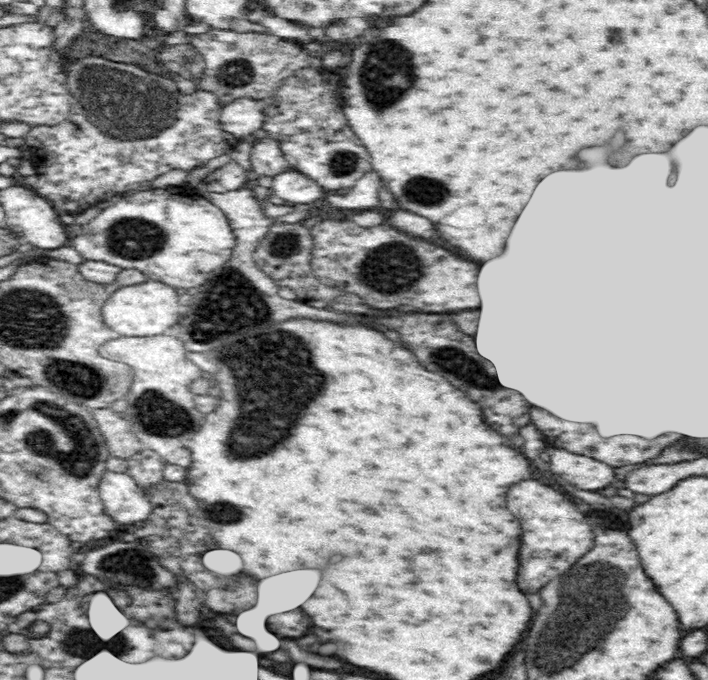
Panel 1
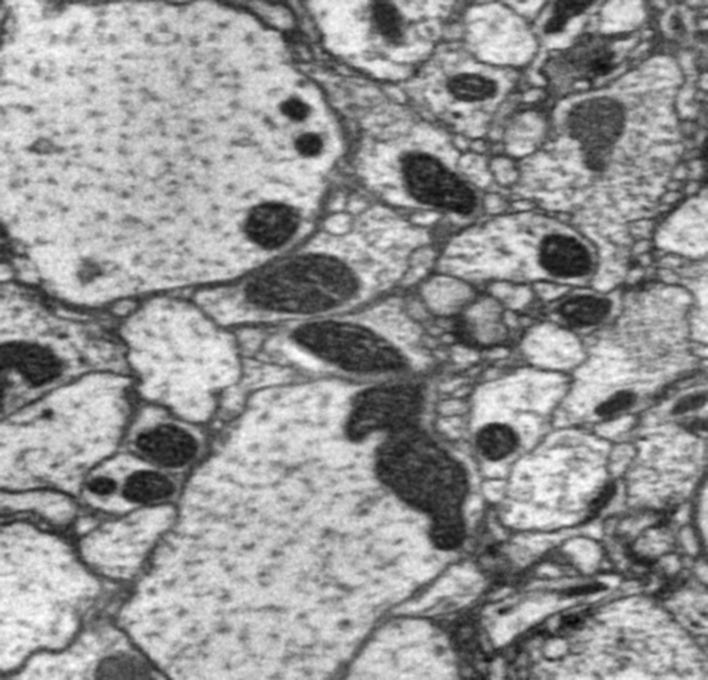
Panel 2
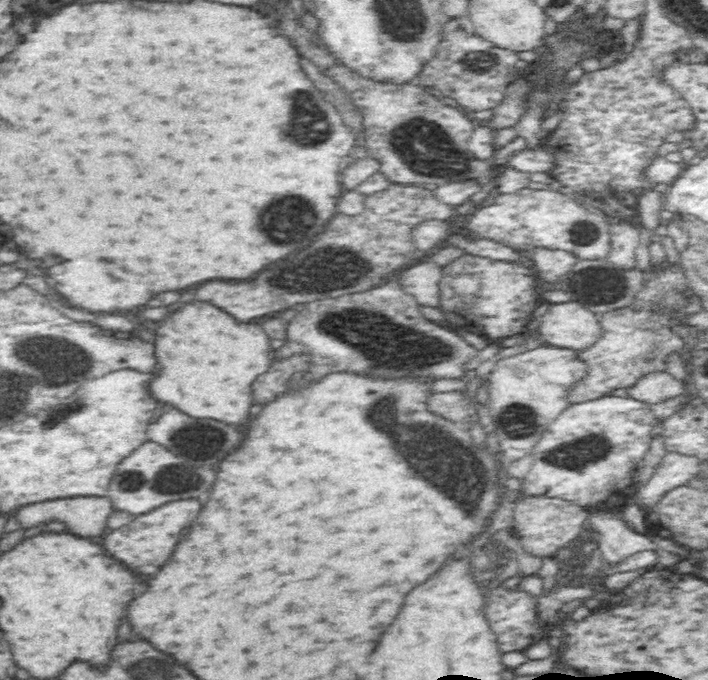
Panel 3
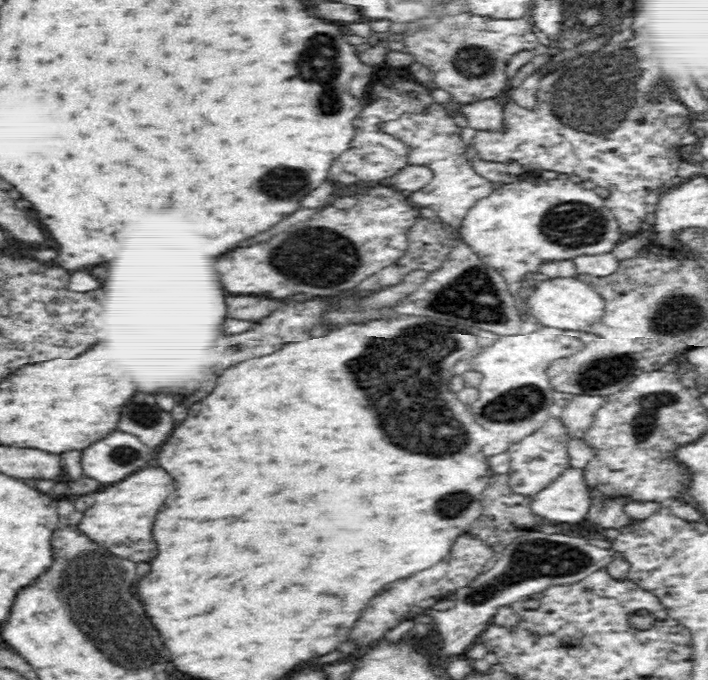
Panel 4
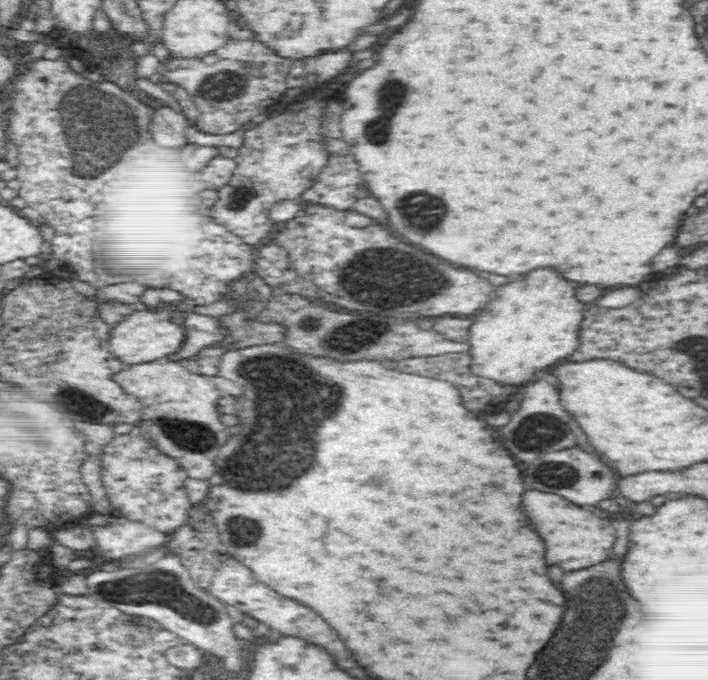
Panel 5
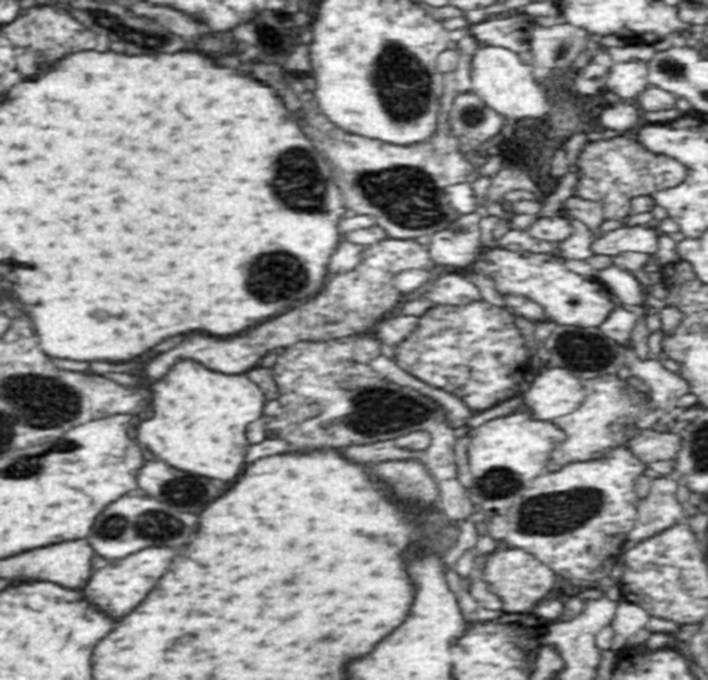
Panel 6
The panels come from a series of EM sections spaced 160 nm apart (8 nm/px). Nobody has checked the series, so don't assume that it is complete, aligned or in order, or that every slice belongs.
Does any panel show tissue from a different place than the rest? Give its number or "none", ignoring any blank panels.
none

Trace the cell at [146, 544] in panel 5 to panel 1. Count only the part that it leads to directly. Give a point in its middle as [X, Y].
[121, 499]

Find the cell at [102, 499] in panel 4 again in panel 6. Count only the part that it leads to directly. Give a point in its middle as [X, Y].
[117, 590]

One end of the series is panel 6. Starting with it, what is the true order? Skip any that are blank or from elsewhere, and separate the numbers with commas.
6, 3, 2, 5, 4, 1

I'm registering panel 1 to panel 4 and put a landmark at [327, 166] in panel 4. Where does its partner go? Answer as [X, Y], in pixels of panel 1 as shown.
[379, 183]

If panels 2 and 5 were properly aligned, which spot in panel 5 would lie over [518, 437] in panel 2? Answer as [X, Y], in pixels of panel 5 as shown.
[176, 439]

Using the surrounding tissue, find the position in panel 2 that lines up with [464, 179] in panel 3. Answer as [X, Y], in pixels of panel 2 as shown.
[456, 205]

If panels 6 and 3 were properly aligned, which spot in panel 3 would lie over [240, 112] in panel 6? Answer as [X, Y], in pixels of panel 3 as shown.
[248, 68]

